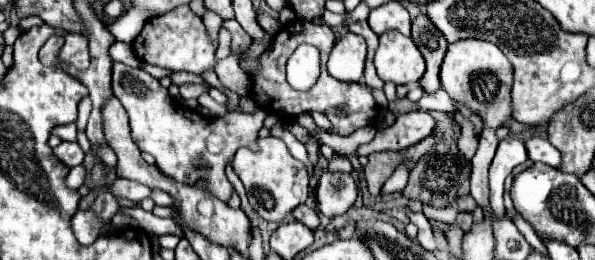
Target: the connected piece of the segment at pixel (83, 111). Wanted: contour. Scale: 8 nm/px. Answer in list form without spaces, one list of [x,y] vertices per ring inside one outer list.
[[[86,97],[86,99],[82,99],[80,105],[78,105],[78,121],[76,121],[78,129],[86,129],[86,121],[88,121],[88,117],[90,117],[90,111],[92,111],[90,99]]]

